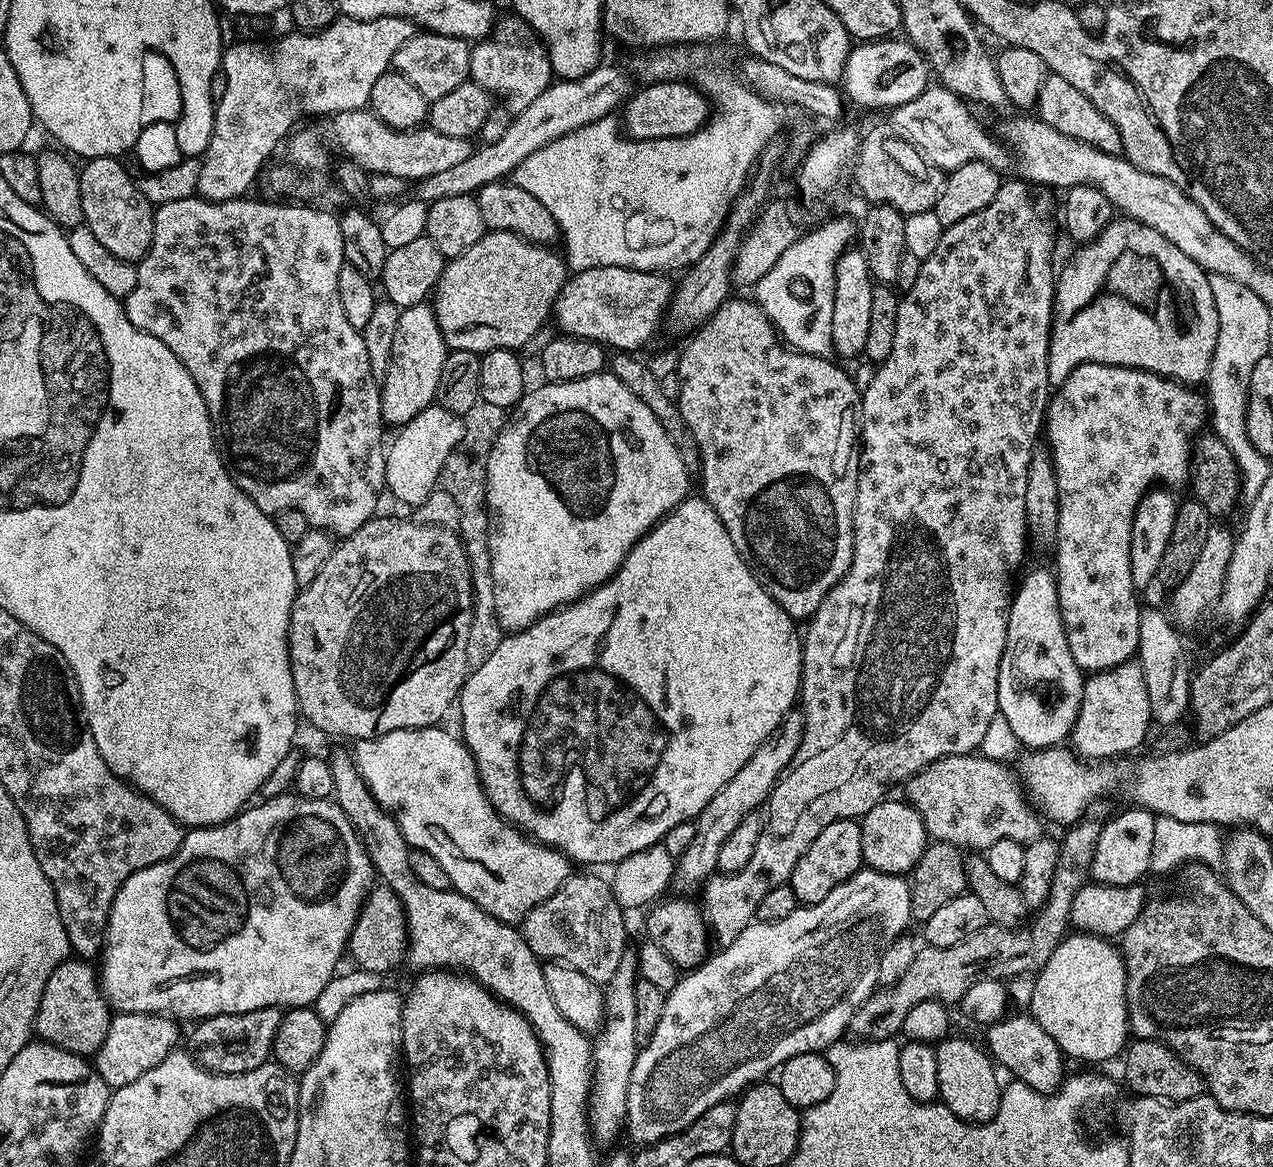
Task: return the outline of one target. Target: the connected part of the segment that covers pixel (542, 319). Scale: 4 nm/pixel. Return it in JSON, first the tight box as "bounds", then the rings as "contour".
{"bounds":[434,230,570,354],"contour":[[[491,230],[485,231],[483,238],[478,242],[474,242],[474,246],[470,246],[470,250],[466,250],[461,256],[451,257],[445,263],[442,274],[438,278],[436,287],[434,289],[434,307],[436,309],[436,321],[442,330],[444,340],[447,342],[449,349],[458,352],[475,352],[483,354],[494,350],[495,348],[511,348],[513,350],[520,350],[523,344],[528,344],[540,332],[540,327],[544,323],[549,323],[550,317],[553,315],[556,299],[558,294],[564,289],[564,281],[569,279],[570,269],[566,263],[565,257],[560,256],[556,252],[551,252],[551,247],[542,244],[532,244],[528,240],[523,240],[518,234],[513,232],[493,232]]]}

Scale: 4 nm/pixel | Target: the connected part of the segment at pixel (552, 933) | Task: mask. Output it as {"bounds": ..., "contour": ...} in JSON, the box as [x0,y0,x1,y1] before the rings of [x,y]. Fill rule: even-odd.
{"bounds":[522,874,626,985],"contour":[[[573,874],[568,881],[546,902],[534,906],[527,912],[522,921],[524,941],[530,946],[530,950],[539,956],[544,962],[559,962],[569,964],[574,970],[586,974],[595,984],[605,985],[610,978],[614,978],[614,970],[618,970],[618,962],[622,962],[626,951],[624,945],[624,916],[625,909],[621,908],[619,902],[614,898],[612,885],[607,879],[600,876],[579,876]]]}

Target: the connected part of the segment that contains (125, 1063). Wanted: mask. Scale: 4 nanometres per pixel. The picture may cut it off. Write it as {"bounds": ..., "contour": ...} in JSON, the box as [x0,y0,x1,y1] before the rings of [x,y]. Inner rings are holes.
{"bounds":[94,1012,181,1090],"contour":[[[121,1012],[113,1015],[112,1025],[104,1039],[104,1045],[94,1053],[96,1073],[115,1090],[142,1078],[146,1070],[154,1070],[177,1047],[181,1025],[170,1016],[158,1014],[134,1014]]]}

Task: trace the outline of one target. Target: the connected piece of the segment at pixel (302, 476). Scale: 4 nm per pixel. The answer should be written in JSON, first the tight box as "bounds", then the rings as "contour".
{"bounds":[123,195,386,538],"contour":[[[199,195],[190,198],[182,198],[178,202],[166,202],[159,205],[154,212],[154,238],[148,253],[144,255],[143,260],[136,264],[136,273],[138,274],[138,282],[134,286],[134,290],[123,301],[124,311],[127,312],[130,322],[134,322],[134,326],[138,326],[138,330],[142,330],[146,334],[150,334],[154,338],[158,338],[158,342],[162,342],[166,346],[170,346],[170,350],[174,350],[174,354],[178,358],[178,362],[182,362],[182,366],[190,374],[190,378],[194,378],[194,382],[198,386],[198,390],[202,394],[202,398],[206,402],[206,410],[210,414],[210,422],[212,423],[212,433],[216,435],[216,448],[220,451],[220,456],[224,460],[228,472],[234,478],[234,482],[240,487],[248,497],[254,502],[254,506],[258,506],[258,510],[269,514],[275,514],[293,508],[294,510],[302,510],[302,514],[306,514],[309,525],[314,528],[322,528],[325,532],[336,538],[345,536],[353,536],[366,521],[373,519],[377,515],[380,500],[380,491],[385,491],[385,453],[386,440],[380,437],[380,428],[382,429],[382,421],[380,418],[380,389],[378,387],[377,377],[372,375],[372,367],[370,366],[370,357],[366,355],[366,342],[364,341],[361,329],[350,326],[350,322],[346,319],[346,313],[342,311],[342,298],[338,298],[338,274],[345,266],[344,251],[342,250],[342,230],[340,229],[339,219],[335,215],[331,216],[328,212],[323,212],[320,208],[308,208],[307,203],[291,202],[292,204],[255,204],[252,198],[241,198],[239,200],[205,200]]]}

